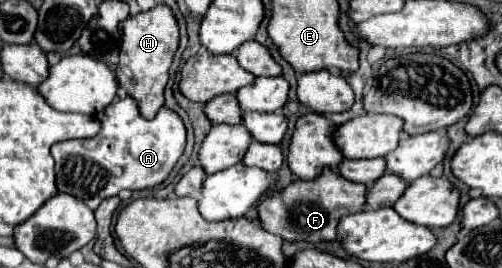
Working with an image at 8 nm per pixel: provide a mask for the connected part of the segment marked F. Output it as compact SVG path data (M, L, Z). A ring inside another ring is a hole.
M322 169L316 179L302 181L294 179L288 187L268 193L258 203L258 221L260 227L266 231L280 235L284 241L306 241L306 243L320 243L320 241L334 241L336 227L344 215L358 213L364 209L366 203L366 185L352 183L344 179L334 169Z

